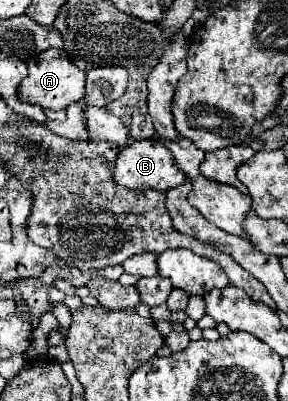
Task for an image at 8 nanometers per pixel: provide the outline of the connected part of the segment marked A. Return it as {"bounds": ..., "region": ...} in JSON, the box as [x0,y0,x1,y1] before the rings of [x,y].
{"bounds":[17,48,85,110],"region":[[[49,48],[47,52],[33,56],[27,62],[27,70],[27,78],[23,78],[17,88],[19,100],[27,104],[41,106],[43,110],[65,110],[71,102],[77,102],[85,96],[85,72],[81,72],[61,48]]]}

